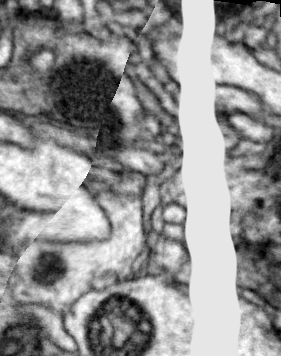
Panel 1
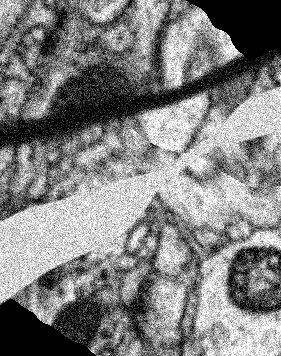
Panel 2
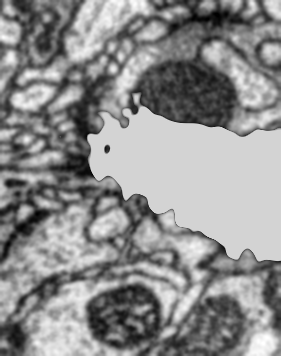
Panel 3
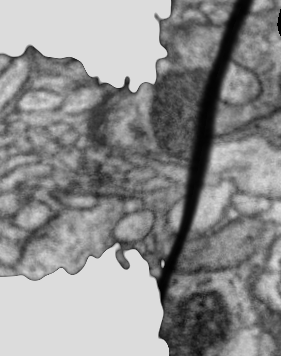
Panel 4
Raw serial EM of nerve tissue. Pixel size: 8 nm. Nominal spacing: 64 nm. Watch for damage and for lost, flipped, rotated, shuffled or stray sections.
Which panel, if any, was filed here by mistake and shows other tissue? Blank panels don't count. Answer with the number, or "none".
none

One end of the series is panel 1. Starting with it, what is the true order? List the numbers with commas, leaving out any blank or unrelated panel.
1, 2, 3, 4

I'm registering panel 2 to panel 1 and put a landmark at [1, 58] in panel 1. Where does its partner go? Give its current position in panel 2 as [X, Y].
[108, 16]

